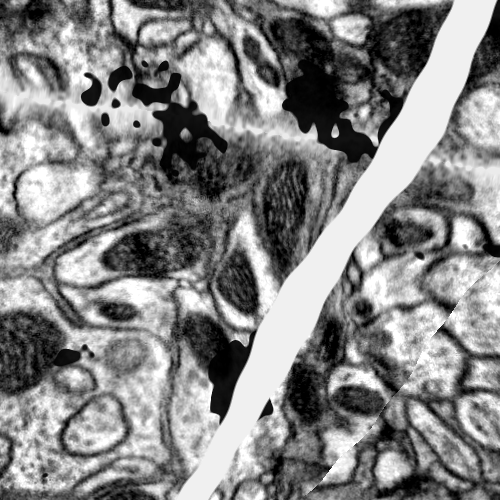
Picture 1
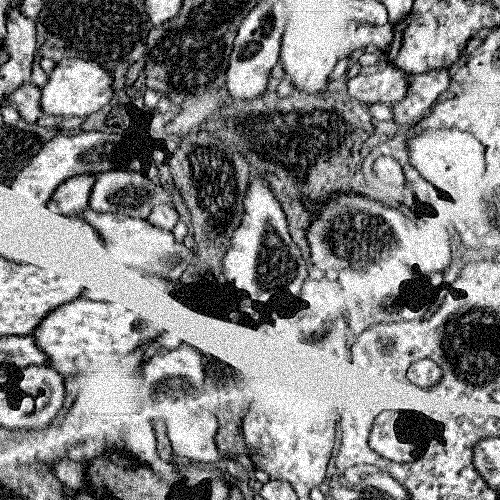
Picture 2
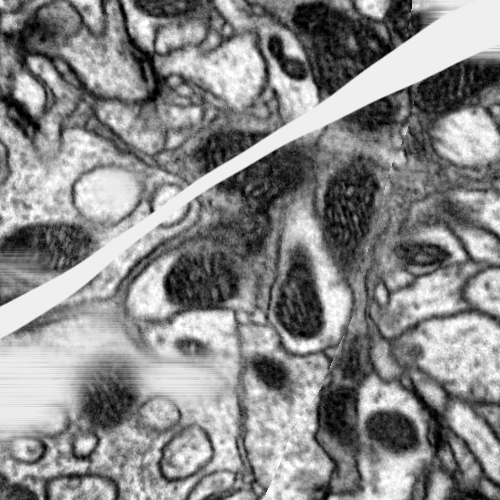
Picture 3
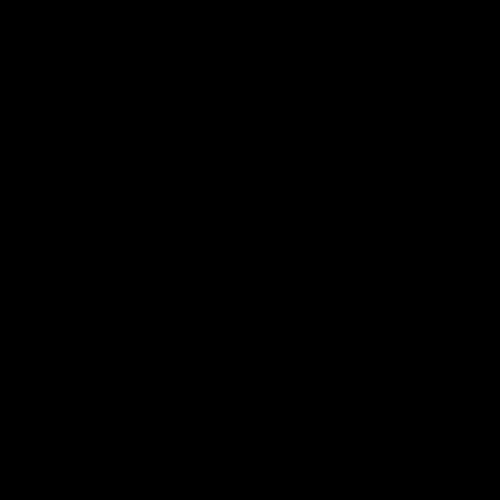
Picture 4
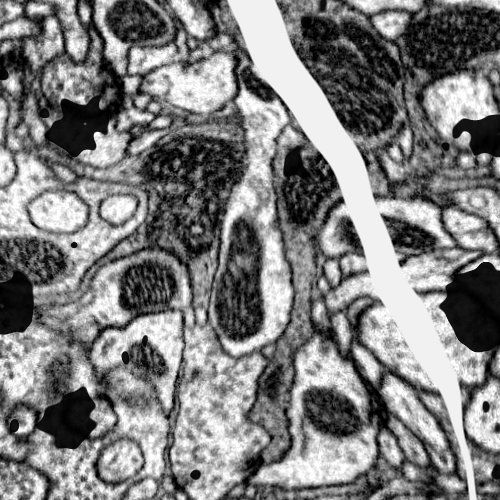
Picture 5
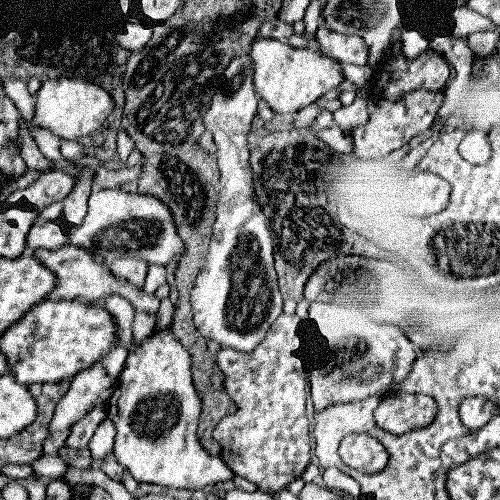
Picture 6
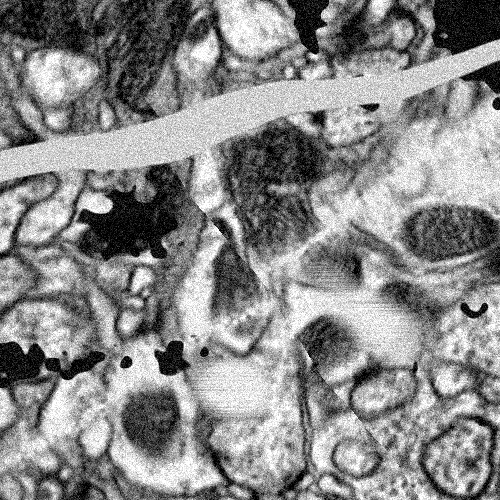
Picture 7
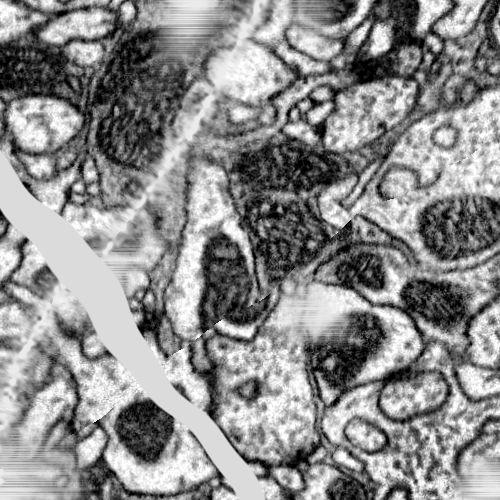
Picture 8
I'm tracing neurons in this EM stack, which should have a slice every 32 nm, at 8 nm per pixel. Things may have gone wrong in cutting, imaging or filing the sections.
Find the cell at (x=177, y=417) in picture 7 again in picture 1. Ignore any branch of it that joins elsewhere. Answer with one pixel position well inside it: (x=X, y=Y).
(x=364, y=402)

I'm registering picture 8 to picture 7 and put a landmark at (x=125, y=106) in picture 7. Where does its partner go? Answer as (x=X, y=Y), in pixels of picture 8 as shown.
(x=105, y=157)

